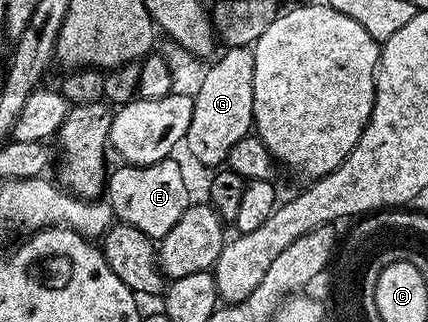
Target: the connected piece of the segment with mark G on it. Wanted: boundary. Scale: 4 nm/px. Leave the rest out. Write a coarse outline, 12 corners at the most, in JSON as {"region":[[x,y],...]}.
{"region":[[226,48],[192,96],[183,142],[224,166],[253,129],[253,50]]}

